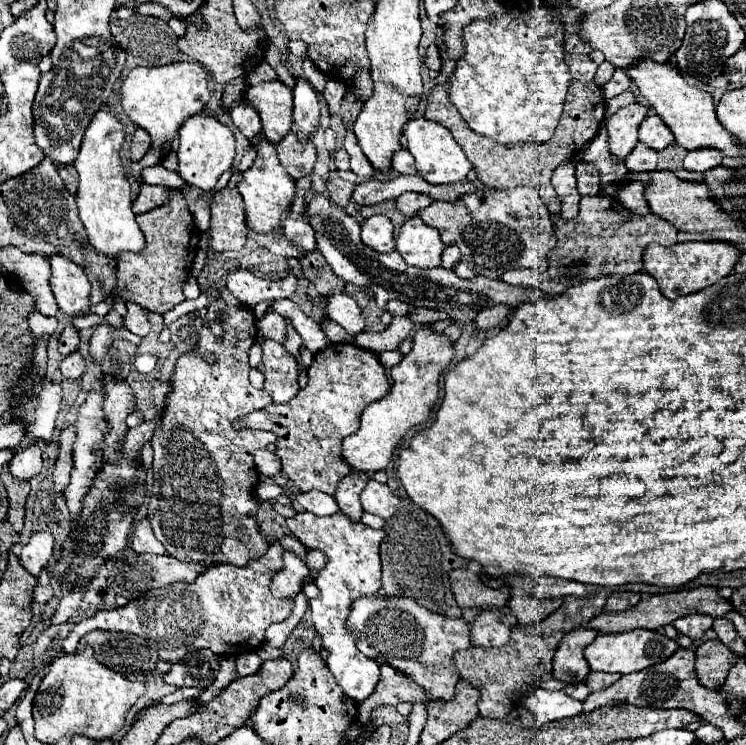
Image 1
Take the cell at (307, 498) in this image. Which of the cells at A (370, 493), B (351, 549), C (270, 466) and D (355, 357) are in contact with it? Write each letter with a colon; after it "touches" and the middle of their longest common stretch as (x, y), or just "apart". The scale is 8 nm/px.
A: apart
B: touches (320, 515)
C: apart
D: touches (317, 489)

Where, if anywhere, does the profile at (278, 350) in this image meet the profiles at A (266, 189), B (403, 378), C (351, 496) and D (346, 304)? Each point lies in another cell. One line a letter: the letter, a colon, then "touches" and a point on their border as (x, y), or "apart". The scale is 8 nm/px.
A: apart
B: apart
C: apart
D: apart

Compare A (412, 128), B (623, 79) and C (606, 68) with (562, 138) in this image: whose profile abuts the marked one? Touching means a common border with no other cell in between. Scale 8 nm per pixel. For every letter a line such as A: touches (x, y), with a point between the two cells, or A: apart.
A: touches (453, 139)
B: touches (603, 94)
C: touches (594, 77)

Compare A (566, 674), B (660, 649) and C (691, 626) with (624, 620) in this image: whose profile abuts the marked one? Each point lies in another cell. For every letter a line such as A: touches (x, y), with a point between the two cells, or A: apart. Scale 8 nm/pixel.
A: touches (593, 628)
B: touches (629, 630)
C: touches (695, 613)

